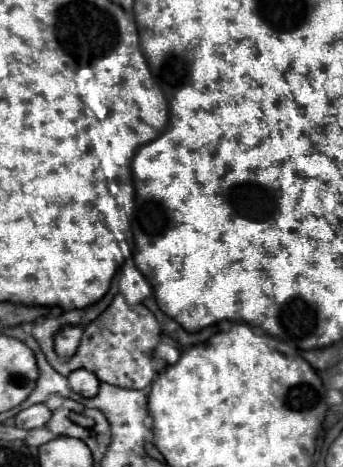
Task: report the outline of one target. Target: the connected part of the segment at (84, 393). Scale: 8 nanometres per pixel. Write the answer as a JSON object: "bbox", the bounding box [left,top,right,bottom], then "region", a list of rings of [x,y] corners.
{"bbox":[68,369,100,397],"region":[[[78,369],[70,373],[68,383],[70,383],[70,389],[80,397],[94,397],[94,393],[98,393],[98,387],[100,387],[98,377],[86,369]]]}

